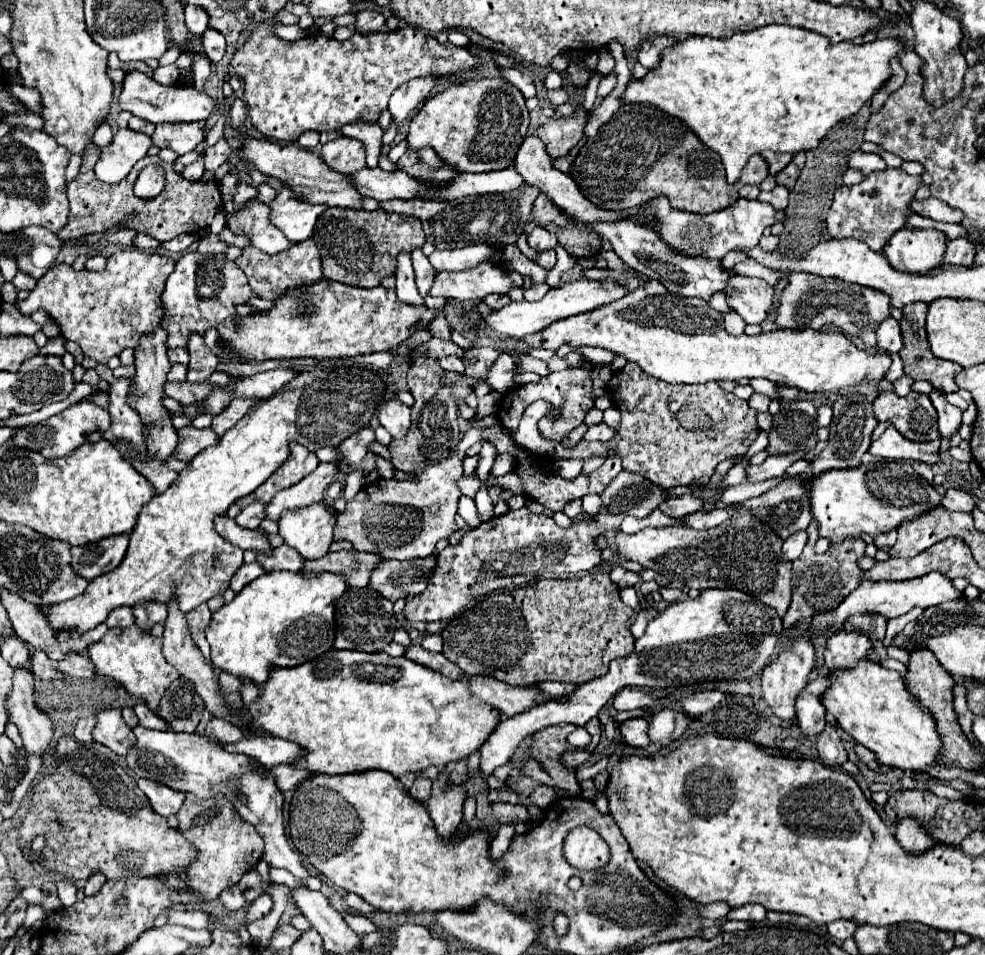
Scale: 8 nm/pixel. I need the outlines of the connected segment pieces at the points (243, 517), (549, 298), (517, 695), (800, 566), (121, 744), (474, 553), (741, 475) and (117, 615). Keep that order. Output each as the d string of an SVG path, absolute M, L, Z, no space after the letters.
M252 502L250 506L246 506L246 508L236 516L236 524L242 526L242 528L256 530L264 518L266 518L266 504L264 504L264 502Z
M608 278L600 280L600 282L576 280L576 282L570 282L570 284L558 286L558 288L550 288L546 292L546 296L542 300L538 300L538 302L526 302L526 300L510 302L502 310L492 312L484 320L484 324L486 324L486 328L490 328L492 332L496 332L500 336L524 338L528 334L544 330L552 322L558 322L558 320L564 320L564 318L570 318L570 316L576 316L576 314L584 314L584 312L590 312L590 310L596 310L596 308L606 306L610 302L614 302L614 300L620 300L626 294L628 294L626 286L622 286L622 284L614 282L614 280L608 280Z
M470 676L468 678L470 690L484 702L496 706L504 716L522 714L534 706L540 706L550 700L566 702L568 696L548 698L540 692L538 686L510 686L490 676Z
M812 520L808 526L808 544L798 560L792 562L792 602L782 618L784 628L792 628L796 622L810 620L816 614L834 610L856 586L860 584L862 570L858 568L858 558L864 556L862 540L844 540L842 544L832 544L824 554L814 552L814 544L818 540L818 522Z
M104 710L98 714L98 724L92 732L94 740L108 746L114 754L126 756L128 750L136 744L134 734L130 734L130 728L124 724L120 710Z
M622 470L600 494L602 508L596 516L574 522L570 528L560 528L548 516L538 516L526 508L510 510L504 516L492 518L470 530L458 546L448 546L438 552L436 568L430 572L428 586L412 602L404 606L408 622L434 622L452 618L470 608L470 598L480 600L502 588L516 588L536 582L536 578L570 578L580 572L590 572L598 560L596 538L608 530L618 530L624 516L646 518L666 498L666 490Z
M744 460L730 468L724 476L726 485L733 486L744 482L746 478L746 466L748 465L750 465L748 460Z
M122 606L120 610L112 610L112 614L108 616L106 620L106 626L108 630L114 630L114 628L128 628L134 624L134 614L132 614L132 608L128 606Z

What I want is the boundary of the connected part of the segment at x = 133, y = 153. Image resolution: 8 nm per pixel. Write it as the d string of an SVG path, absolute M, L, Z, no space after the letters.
M128 128L118 130L112 144L102 148L102 154L94 168L96 178L106 184L118 184L128 176L132 166L146 156L150 146L150 136L132 132Z

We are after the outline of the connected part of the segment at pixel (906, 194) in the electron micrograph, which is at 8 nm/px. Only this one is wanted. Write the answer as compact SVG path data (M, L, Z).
M884 170L872 172L864 182L856 186L840 186L834 194L834 202L828 212L828 234L832 238L856 238L866 242L872 250L882 252L890 236L904 228L906 218L912 214L908 202L914 198L916 190L922 186L922 176L908 176L904 170Z

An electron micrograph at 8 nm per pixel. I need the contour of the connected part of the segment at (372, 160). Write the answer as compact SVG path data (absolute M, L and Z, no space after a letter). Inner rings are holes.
M356 120L352 124L346 124L340 128L344 136L358 138L366 146L366 166L376 168L378 166L378 156L382 150L382 128L378 122L364 122Z

